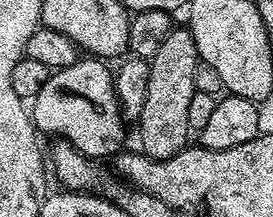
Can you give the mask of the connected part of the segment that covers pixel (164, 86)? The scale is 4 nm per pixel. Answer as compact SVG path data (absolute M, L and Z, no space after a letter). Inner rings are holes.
M176 26L165 37L161 49L157 49L154 59L150 60L149 94L145 96L145 109L137 121L139 143L142 154L151 159L168 159L188 146L187 135L192 134L189 125L189 101L196 91L193 85L193 69L199 63L197 45L186 26Z

